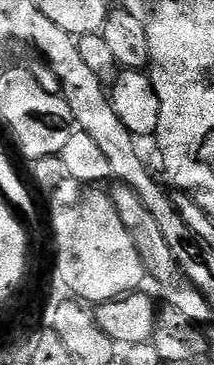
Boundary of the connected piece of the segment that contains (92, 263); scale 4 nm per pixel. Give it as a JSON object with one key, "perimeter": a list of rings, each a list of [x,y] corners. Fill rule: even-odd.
{"perimeter":[[[68,179],[61,183],[61,187],[56,188],[56,195],[50,203],[56,225],[59,227],[62,252],[57,258],[62,262],[62,274],[73,286],[74,296],[84,303],[102,303],[124,297],[126,293],[136,292],[142,286],[139,284],[145,281],[141,255],[137,253],[137,247],[133,245],[133,239],[125,223],[121,223],[121,215],[117,215],[110,196],[101,190],[102,188],[88,187],[80,181]]]}

